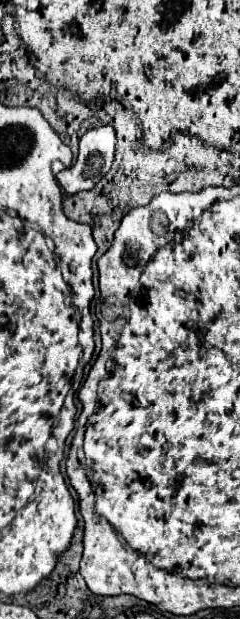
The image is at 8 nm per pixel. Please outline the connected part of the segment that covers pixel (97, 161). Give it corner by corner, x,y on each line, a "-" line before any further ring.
112,126
88,130
80,138
76,162
70,168
64,168
60,174
56,174
56,180
64,188
64,192
72,196
82,190
92,190
96,182
110,170
114,160
114,146
116,134

